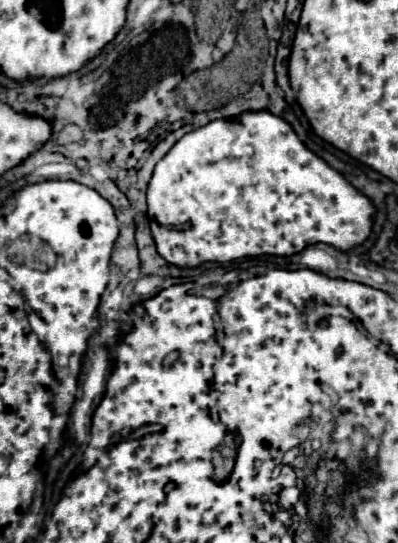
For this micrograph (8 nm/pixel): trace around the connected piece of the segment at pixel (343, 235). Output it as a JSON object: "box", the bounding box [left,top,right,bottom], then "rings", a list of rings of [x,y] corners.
{"box":[148,110,374,266],"rings":[[[266,110],[212,120],[184,134],[156,164],[148,184],[148,216],[160,256],[176,266],[230,262],[242,256],[290,256],[310,244],[326,242],[348,250],[370,234],[374,206],[340,172],[310,152],[292,126]]]}

